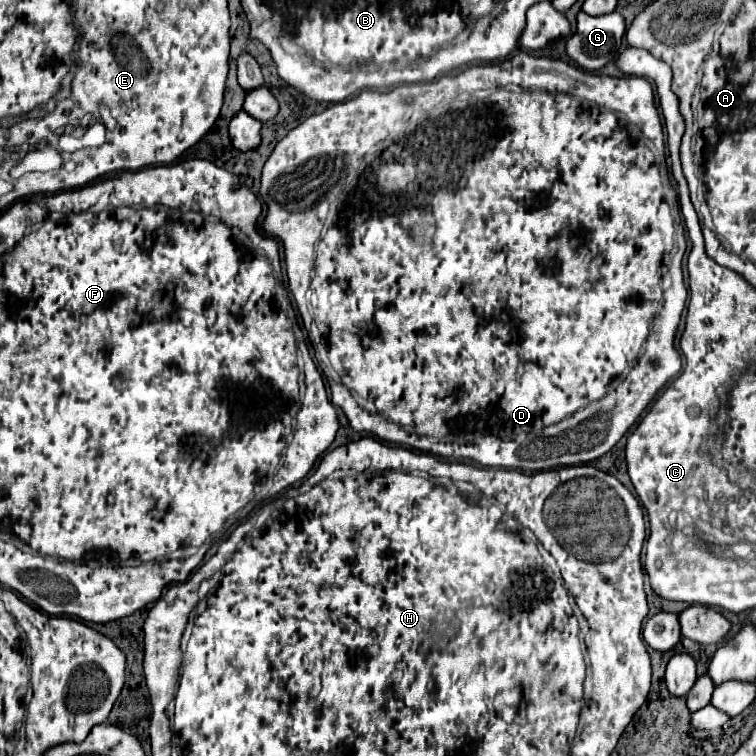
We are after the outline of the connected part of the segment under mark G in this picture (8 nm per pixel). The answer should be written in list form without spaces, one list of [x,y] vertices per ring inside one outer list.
[[[581,11],[565,51],[579,67],[595,71],[619,55],[623,33],[625,19],[619,13],[613,11],[603,17],[591,17]]]

